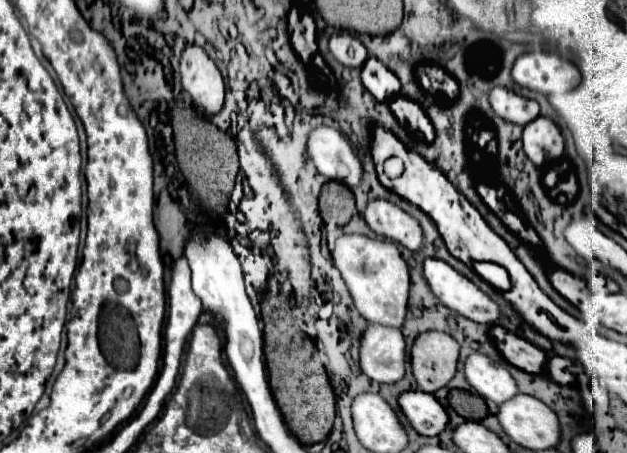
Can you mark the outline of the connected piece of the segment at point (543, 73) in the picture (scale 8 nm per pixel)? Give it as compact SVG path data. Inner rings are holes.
M547 51L525 53L513 65L513 81L543 95L575 89L579 79L579 67Z

